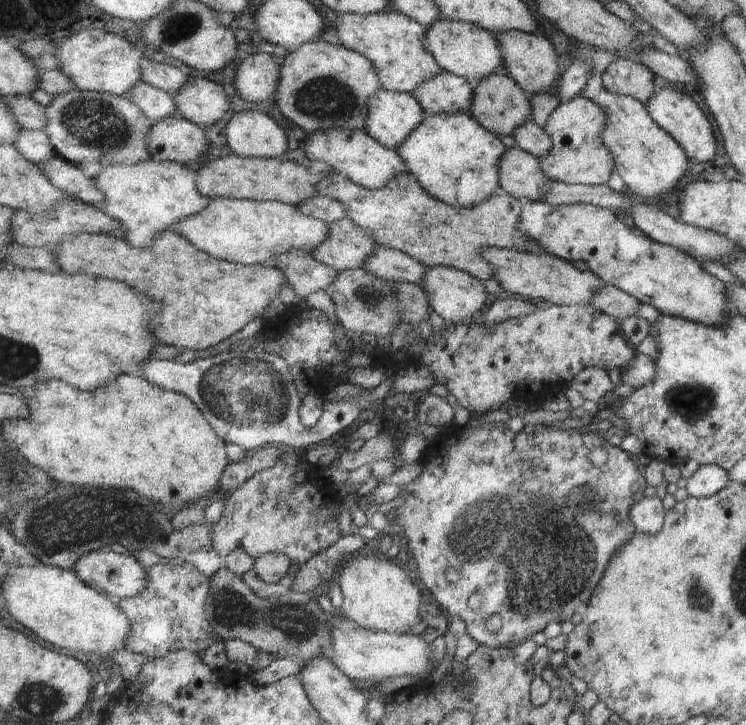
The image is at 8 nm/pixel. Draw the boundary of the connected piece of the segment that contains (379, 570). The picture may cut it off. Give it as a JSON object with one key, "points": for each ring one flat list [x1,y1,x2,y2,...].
{"points":[[377,552,364,556,353,554,343,566,337,583,343,596,341,611,367,630,399,633,421,622,420,610,423,600,409,574]]}

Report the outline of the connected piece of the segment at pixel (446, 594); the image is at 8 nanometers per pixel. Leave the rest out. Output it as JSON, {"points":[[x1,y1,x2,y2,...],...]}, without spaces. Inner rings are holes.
{"points":[[470,413,468,422,461,429,459,441,452,440,447,442,443,435,433,441,431,446,428,446,429,451,420,460,422,463,420,474,410,483,400,486,402,491,399,498,403,498,403,504,395,507,397,533,402,533,408,538,408,552,416,560,418,578,425,584,427,591,433,594,439,605,447,610,451,617,457,616,460,618,465,624,466,631,481,645,493,648,512,647,514,644,531,639,531,636,537,634,537,632,543,632,551,622,561,623,569,621,569,618,574,613,573,608,579,608,581,604,585,604,589,600,589,596,591,596,595,584,599,582,599,578,603,574,603,568,605,568,609,556,613,554,613,550,617,546,621,546,621,544,624,545,624,542,628,541,636,531,633,523,629,520,628,510,634,502,643,497,643,489,647,486,647,483,642,476,641,461,625,454,619,447,609,445,604,436,599,438,599,436,595,436,591,432,579,433,575,429,551,428,547,423,528,423,525,425,525,428,516,433,510,430,508,425,501,424,501,421,485,422,483,413],[596,446,603,448,607,453,606,465,600,468,593,466,587,457,590,450],[449,568,457,569,460,572,460,578,455,583,449,584,447,578,445,578],[475,592,482,595,478,611,469,607,469,598],[493,614,500,615,502,619,502,626,497,633,487,631,483,624]]}

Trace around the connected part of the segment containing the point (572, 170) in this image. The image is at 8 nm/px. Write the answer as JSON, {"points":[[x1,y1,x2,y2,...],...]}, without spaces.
{"points":[[573,97,557,105,551,114,545,132,551,137,551,150,539,158,546,177,566,185,605,185,614,168,613,157,601,142,600,130,604,127,603,111,583,97]]}

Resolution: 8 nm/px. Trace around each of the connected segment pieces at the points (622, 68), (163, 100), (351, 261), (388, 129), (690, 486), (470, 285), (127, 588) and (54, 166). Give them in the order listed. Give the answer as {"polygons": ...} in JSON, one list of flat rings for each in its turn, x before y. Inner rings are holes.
{"polygons":[[[615,59,605,67,600,80,603,82,604,93,641,104,645,104,655,90,652,72,631,59]],[[139,81,132,89,122,95,129,102,136,104,143,114,152,118,155,122,168,116,181,117,177,112,174,96,165,92,162,88,155,88,145,81]],[[347,218,327,224,327,240,309,252,320,263,338,271,364,268,365,261,379,246,374,236]],[[379,89,368,98,366,131,383,146,394,149,424,123,425,116,413,94]],[[716,464,699,465,687,478,685,490,689,497,708,497,725,488,728,471]],[[444,266,427,267,419,284,429,297,430,306,445,321,461,323,465,318,477,318,479,310,485,306,487,292,483,290,483,282,468,272]],[[107,548,91,551,76,562,74,570,76,575,89,586,104,594,111,602,118,603,123,599,137,596,148,583,148,570,145,570,137,560,135,554,117,554]],[[55,155,40,162,38,167,57,188,75,200,93,206,105,200,105,195,94,185,93,178,64,157]]]}

